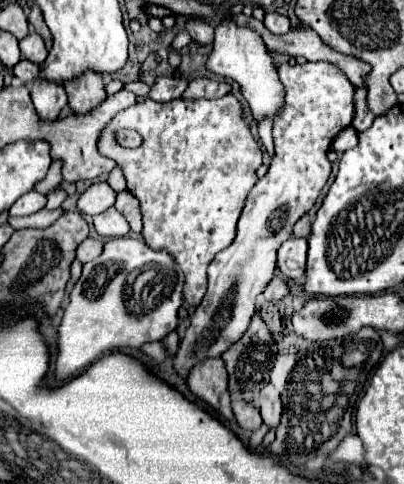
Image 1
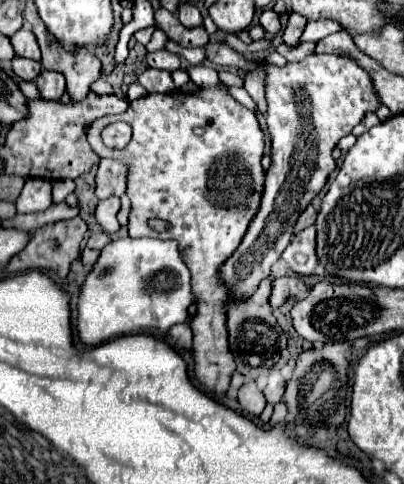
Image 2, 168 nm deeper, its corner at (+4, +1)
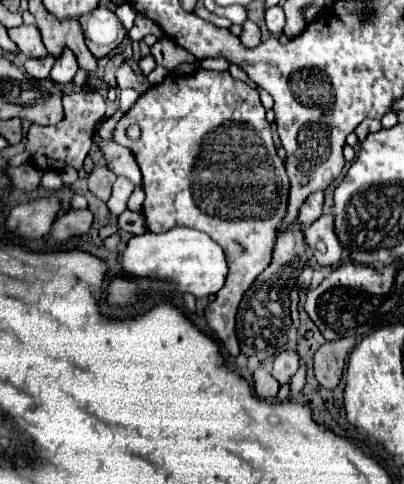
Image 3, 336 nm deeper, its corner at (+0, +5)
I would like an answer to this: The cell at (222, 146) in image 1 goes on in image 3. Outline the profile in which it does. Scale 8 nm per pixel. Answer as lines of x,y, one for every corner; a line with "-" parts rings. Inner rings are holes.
196,69
192,75
168,75
162,83
144,91
134,107
124,113
116,125
114,141
128,147
140,165
142,189
146,193
144,217
148,231
168,231
172,227
184,225
208,233
218,245
222,245
230,273
226,277
224,289
218,291
216,299
206,307
206,321
226,353
236,357
240,353
236,339
238,305
246,289
272,261
276,231
286,217
290,193
284,159
278,157
272,143
272,129
266,121
266,109
260,103
258,91
242,81
236,81
228,71
-
130,125
140,127
138,141
128,139
126,131

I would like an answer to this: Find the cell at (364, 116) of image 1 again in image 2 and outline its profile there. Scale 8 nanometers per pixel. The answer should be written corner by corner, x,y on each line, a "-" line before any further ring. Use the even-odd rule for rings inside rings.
366,113
364,115
364,119
358,123
358,127
354,127
352,129
352,133
358,137
362,131
368,131
370,127
374,127
374,125
378,125
380,121
378,121
378,117
376,117
376,113

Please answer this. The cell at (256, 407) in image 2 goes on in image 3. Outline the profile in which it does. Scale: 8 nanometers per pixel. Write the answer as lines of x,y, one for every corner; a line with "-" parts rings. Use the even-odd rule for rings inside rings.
260,367
254,371
254,389
260,399
274,399
280,389
280,383
264,367

